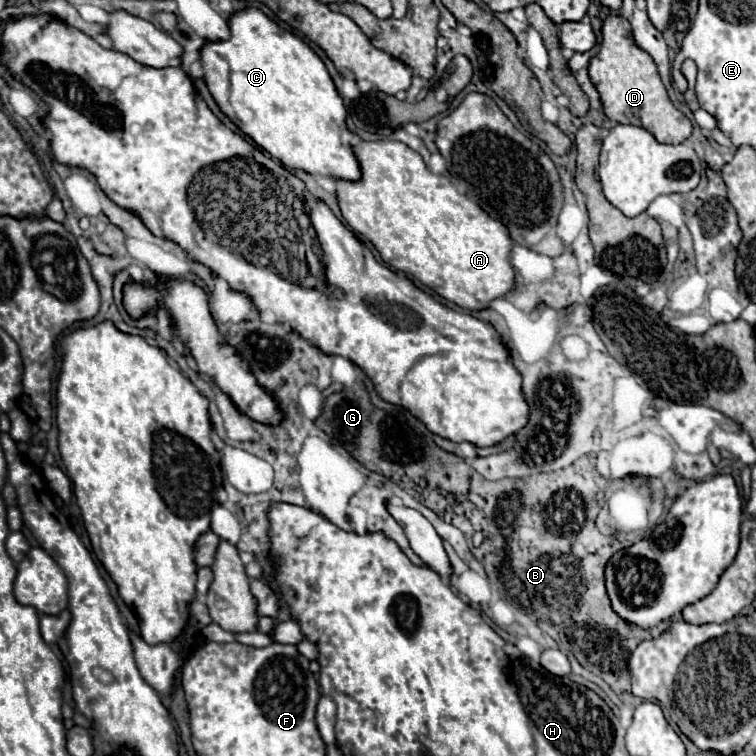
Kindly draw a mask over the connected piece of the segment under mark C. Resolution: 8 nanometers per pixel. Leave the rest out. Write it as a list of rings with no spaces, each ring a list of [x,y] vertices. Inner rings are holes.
[[[246,8],[230,18],[230,40],[208,42],[202,52],[202,68],[206,74],[208,90],[212,92],[220,110],[262,150],[278,158],[286,168],[304,170],[310,174],[332,176],[356,182],[362,178],[362,168],[354,156],[352,132],[346,126],[346,108],[338,94],[332,76],[320,56],[296,34],[282,30],[264,12]]]

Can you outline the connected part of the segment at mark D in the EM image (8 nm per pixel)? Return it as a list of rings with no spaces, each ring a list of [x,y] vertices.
[[[610,14],[604,20],[602,48],[590,60],[590,78],[600,92],[604,112],[612,122],[642,126],[664,144],[680,144],[692,134],[692,122],[668,98],[652,56],[638,48],[632,38],[630,22],[624,16]]]

